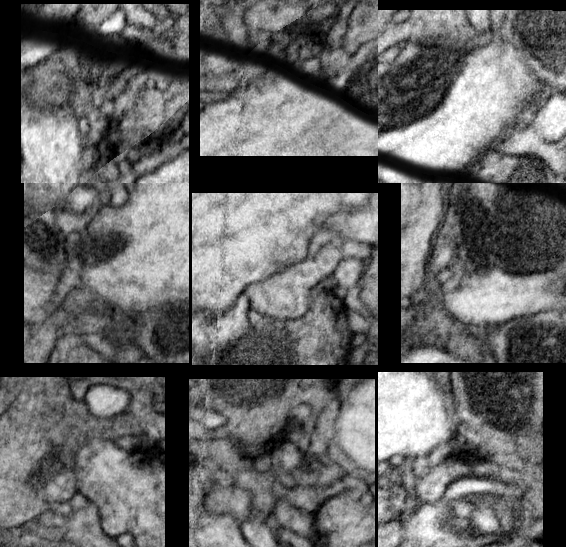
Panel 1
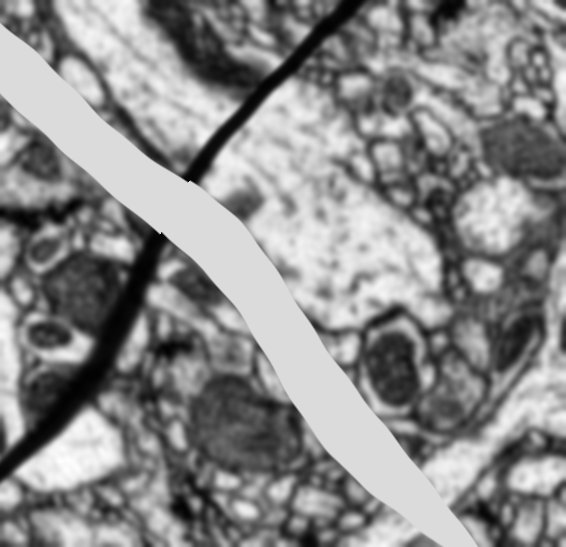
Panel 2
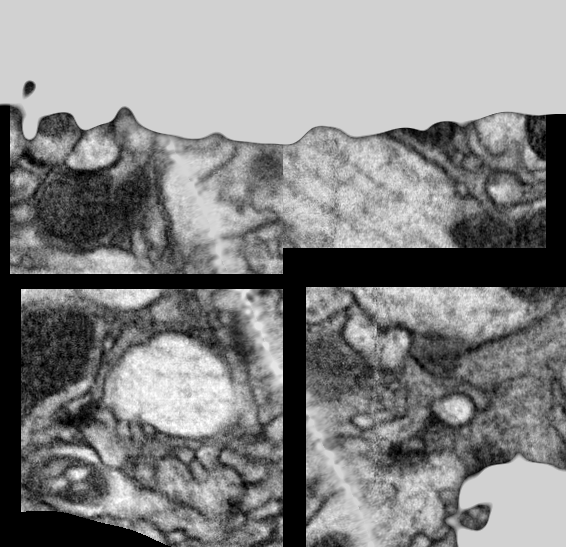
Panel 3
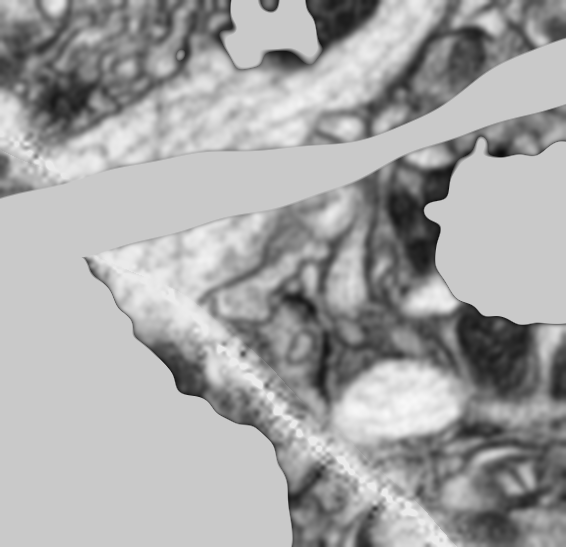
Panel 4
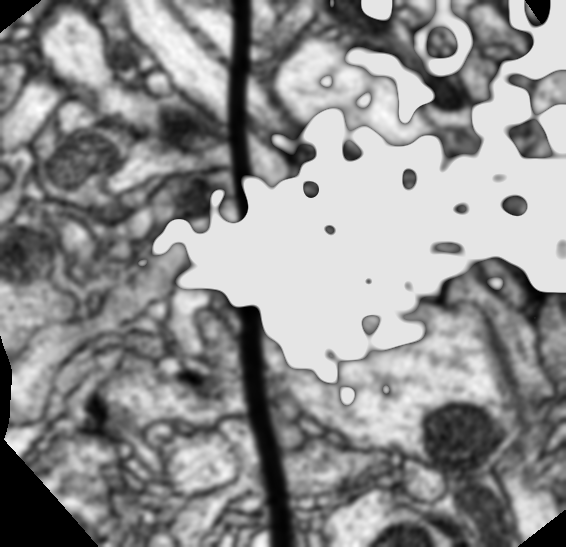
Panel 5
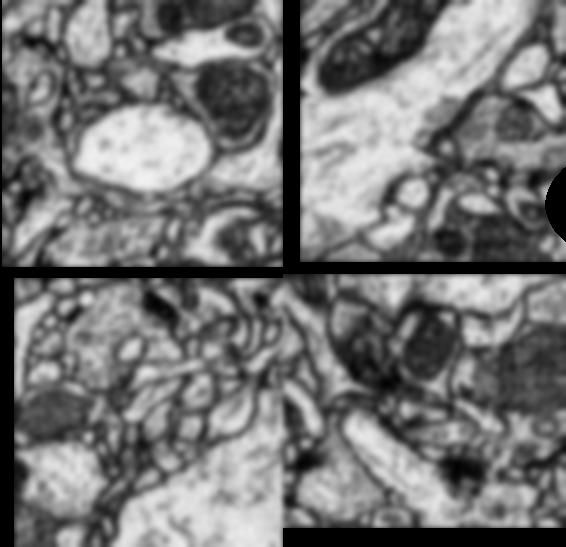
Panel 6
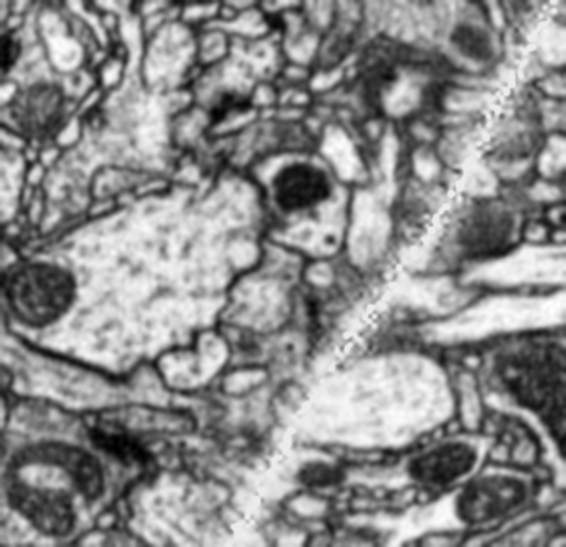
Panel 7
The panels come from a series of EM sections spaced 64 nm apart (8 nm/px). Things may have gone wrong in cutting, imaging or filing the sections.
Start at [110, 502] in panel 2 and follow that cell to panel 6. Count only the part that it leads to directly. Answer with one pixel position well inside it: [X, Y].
[88, 205]

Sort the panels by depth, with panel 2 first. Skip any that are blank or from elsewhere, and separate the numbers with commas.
2, 6, 4, 1, 3, 7, 5

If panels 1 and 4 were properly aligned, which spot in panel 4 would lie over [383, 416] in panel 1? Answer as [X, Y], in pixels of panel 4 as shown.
[393, 406]

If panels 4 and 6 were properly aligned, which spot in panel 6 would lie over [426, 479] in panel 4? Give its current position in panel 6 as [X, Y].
[158, 237]

